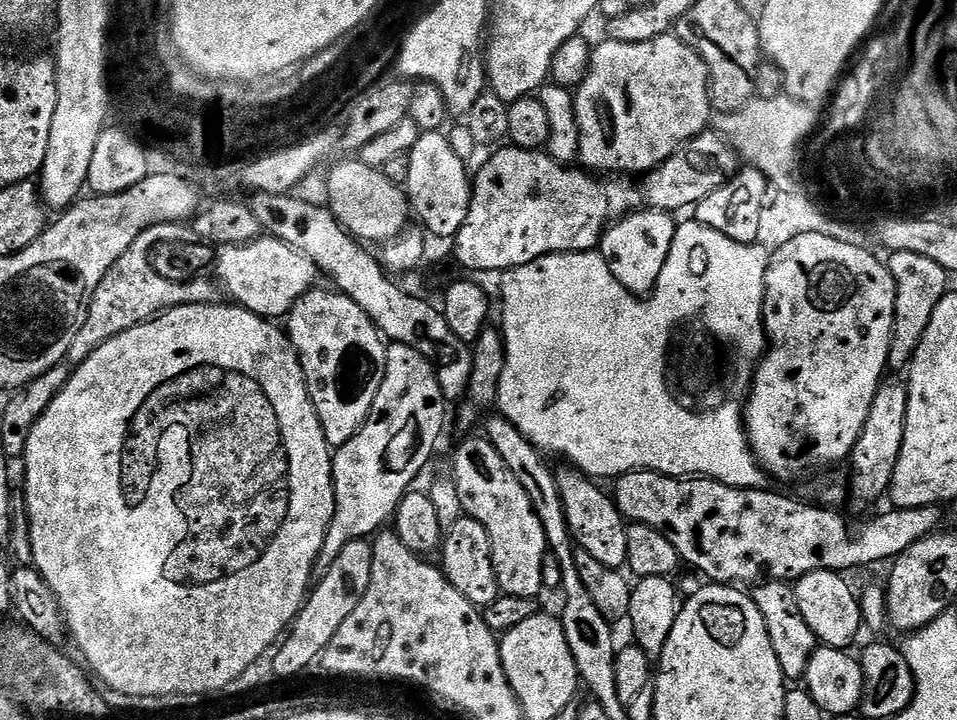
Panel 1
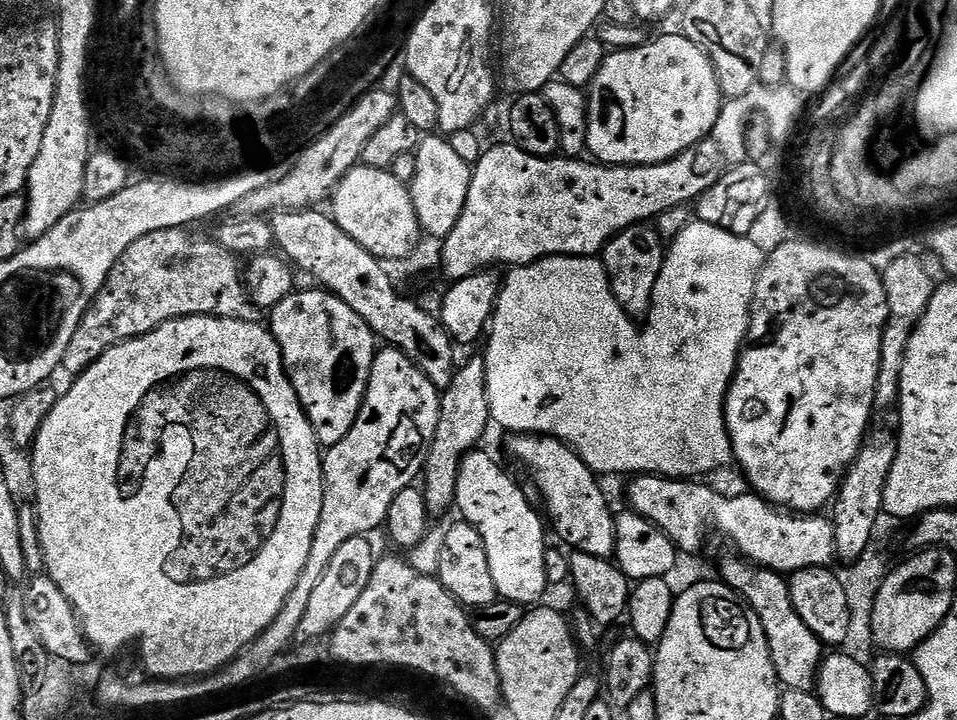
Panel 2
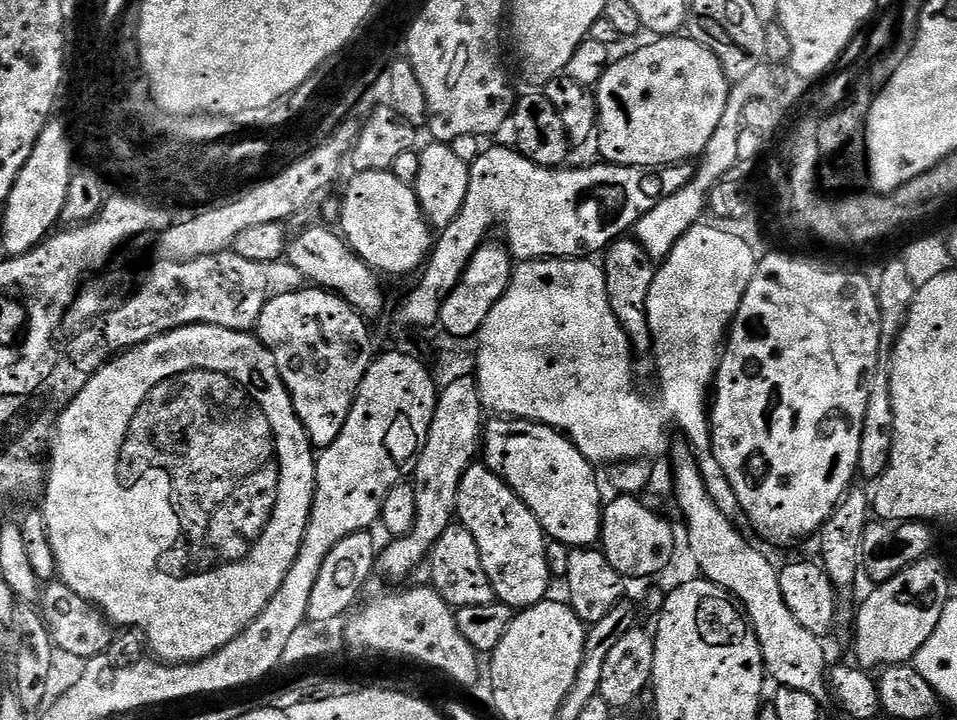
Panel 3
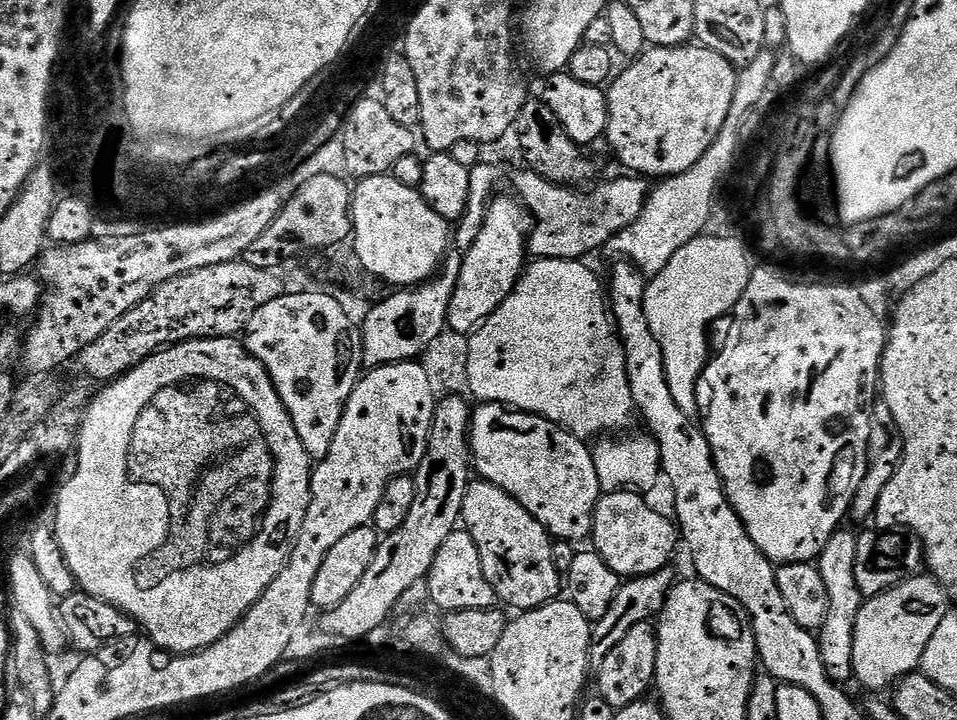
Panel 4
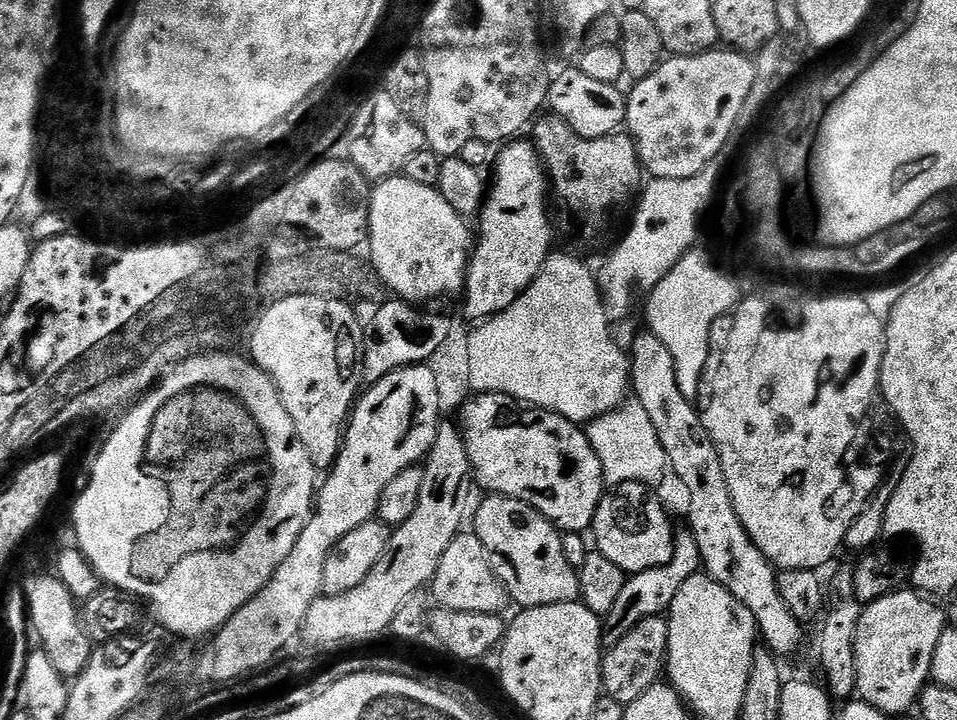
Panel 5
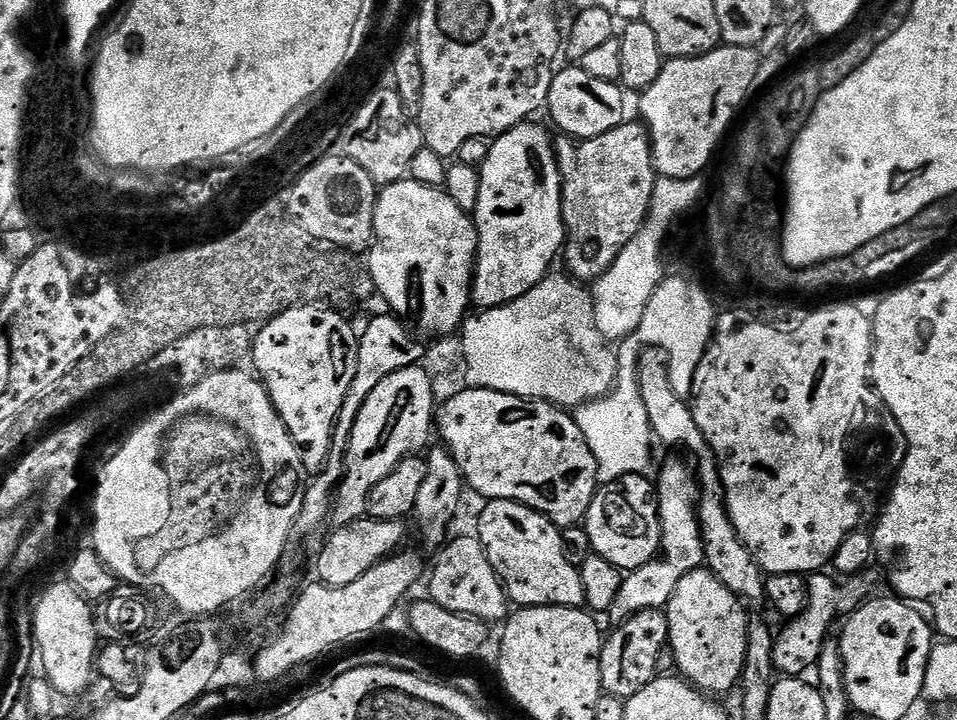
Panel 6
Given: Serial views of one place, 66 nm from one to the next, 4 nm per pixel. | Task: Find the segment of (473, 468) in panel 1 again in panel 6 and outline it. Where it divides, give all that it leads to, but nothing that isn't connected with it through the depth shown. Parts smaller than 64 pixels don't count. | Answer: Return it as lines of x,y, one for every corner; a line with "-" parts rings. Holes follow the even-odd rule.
490,500
483,506
485,508
480,512
478,535
490,558
490,566
494,566
498,578
504,584
504,589
508,591
509,601
513,605
525,608
541,608
542,606
584,608
586,603
580,570
570,562
566,562
563,531
552,521
547,520
542,513
513,500

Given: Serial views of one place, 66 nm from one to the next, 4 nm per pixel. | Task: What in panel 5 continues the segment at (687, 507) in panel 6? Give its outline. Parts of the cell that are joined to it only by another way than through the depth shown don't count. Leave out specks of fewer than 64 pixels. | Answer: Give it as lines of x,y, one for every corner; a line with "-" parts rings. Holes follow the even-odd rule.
687,530
677,531
674,554
670,558
670,562
666,562
666,566
658,566
654,570
637,572
628,576
626,586
622,586
622,595
614,602
614,610
610,610
610,614
603,617
603,647
605,649
614,647
618,641
626,638
626,634
630,634
630,630
634,630
634,626
638,626
638,622
642,622
646,618
664,616
671,608
678,590
682,590
685,582
691,576
697,575
701,568
698,542
694,542
691,532

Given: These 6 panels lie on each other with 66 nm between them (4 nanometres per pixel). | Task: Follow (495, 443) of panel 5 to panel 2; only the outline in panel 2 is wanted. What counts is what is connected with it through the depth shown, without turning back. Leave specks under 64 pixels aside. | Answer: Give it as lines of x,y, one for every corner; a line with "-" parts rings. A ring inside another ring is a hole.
516,434
509,440
512,440
508,444
509,454
532,471
532,480
548,503
551,531
553,528
569,549
601,558
611,557
616,550
616,516
596,481
599,480
597,473
588,469
576,451
553,436

